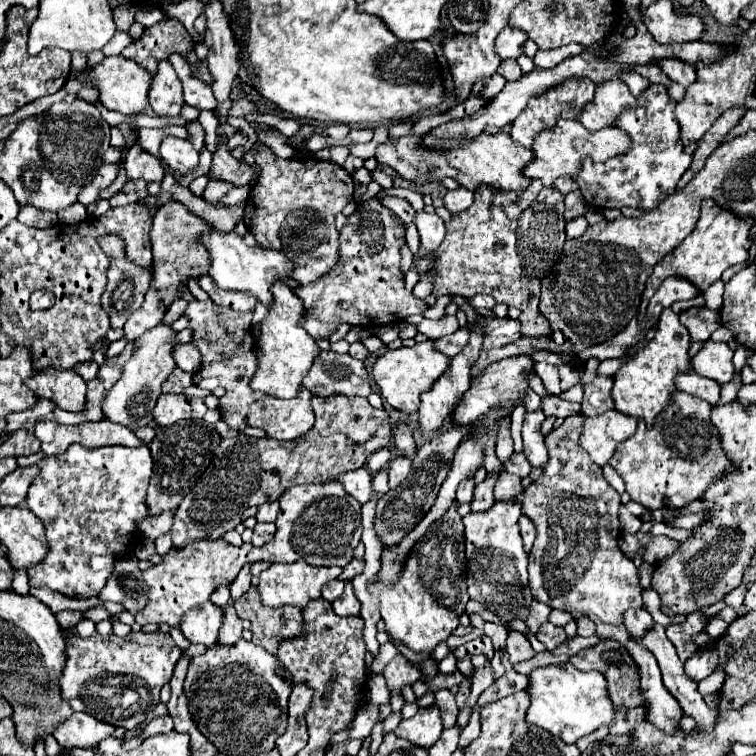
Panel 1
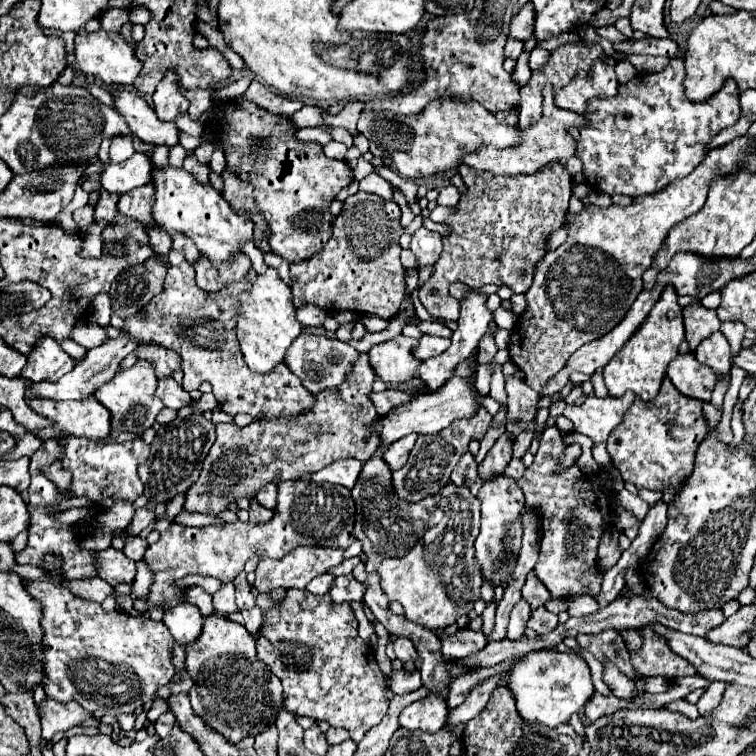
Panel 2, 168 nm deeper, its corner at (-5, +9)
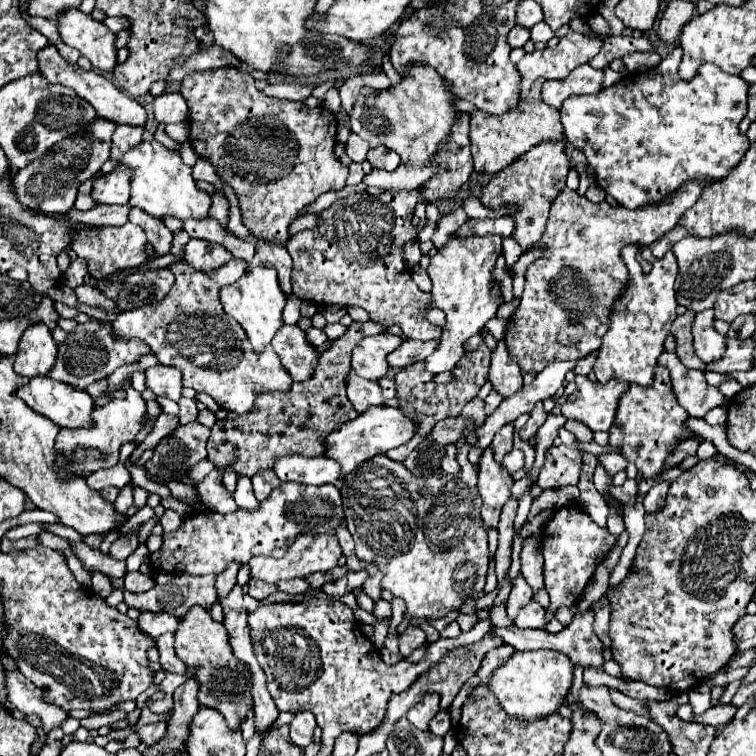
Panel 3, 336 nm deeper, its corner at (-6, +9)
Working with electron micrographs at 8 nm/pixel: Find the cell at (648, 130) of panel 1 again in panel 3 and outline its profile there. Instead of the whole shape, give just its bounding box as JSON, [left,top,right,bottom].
[561,48,749,210]

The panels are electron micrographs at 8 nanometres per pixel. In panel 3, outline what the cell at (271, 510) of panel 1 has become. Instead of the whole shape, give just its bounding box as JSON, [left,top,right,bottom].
[251,470,281,500]

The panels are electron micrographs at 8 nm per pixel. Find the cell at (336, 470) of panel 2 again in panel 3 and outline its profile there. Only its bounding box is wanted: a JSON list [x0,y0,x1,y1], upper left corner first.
[273,456,339,484]

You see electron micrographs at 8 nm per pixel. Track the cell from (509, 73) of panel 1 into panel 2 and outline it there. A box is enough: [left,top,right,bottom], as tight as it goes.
[504,38,524,60]

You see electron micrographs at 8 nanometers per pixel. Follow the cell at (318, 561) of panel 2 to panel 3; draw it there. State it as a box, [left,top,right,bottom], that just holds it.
[247,534,341,582]

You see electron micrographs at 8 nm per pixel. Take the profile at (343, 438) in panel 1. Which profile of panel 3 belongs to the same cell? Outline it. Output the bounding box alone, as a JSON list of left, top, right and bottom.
[207,320,387,478]

